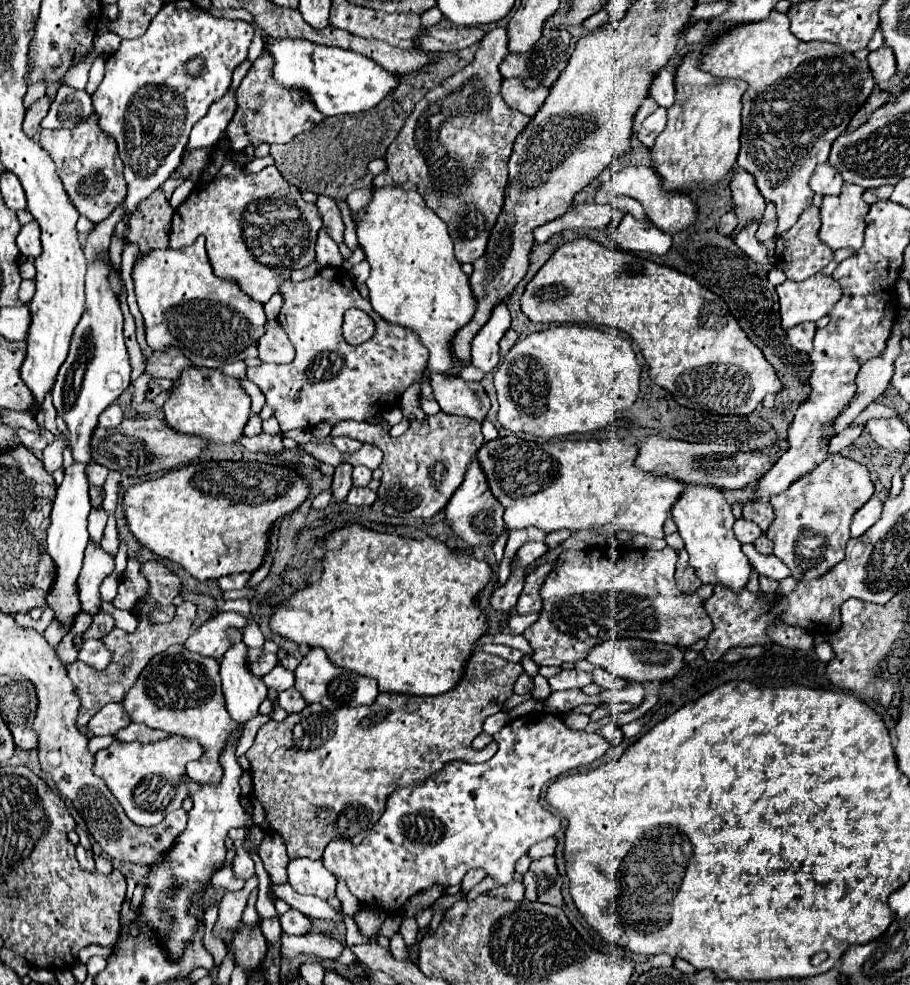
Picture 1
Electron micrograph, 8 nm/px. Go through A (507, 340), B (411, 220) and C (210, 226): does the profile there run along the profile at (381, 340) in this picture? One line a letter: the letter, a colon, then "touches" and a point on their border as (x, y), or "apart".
A: apart
B: touches (402, 326)
C: touches (282, 283)

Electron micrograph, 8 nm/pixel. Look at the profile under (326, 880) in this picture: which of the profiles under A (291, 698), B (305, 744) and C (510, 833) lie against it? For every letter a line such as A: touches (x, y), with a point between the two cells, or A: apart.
A: apart
B: touches (306, 857)
C: touches (328, 869)

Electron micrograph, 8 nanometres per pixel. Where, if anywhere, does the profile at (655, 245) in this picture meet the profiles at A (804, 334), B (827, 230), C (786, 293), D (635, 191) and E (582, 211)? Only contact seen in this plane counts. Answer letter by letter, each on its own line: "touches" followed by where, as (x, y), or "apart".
A: apart
B: apart
C: apart
D: touches (658, 228)
E: touches (615, 220)

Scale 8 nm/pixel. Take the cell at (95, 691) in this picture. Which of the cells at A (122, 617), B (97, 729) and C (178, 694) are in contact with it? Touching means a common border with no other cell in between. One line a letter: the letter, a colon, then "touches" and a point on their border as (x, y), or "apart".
A: touches (136, 627)
B: touches (99, 710)
C: touches (146, 665)

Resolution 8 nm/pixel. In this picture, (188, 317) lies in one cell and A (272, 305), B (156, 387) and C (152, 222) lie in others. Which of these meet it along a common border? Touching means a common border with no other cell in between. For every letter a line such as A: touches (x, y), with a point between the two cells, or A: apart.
A: touches (264, 312)
B: apart
C: touches (152, 250)

